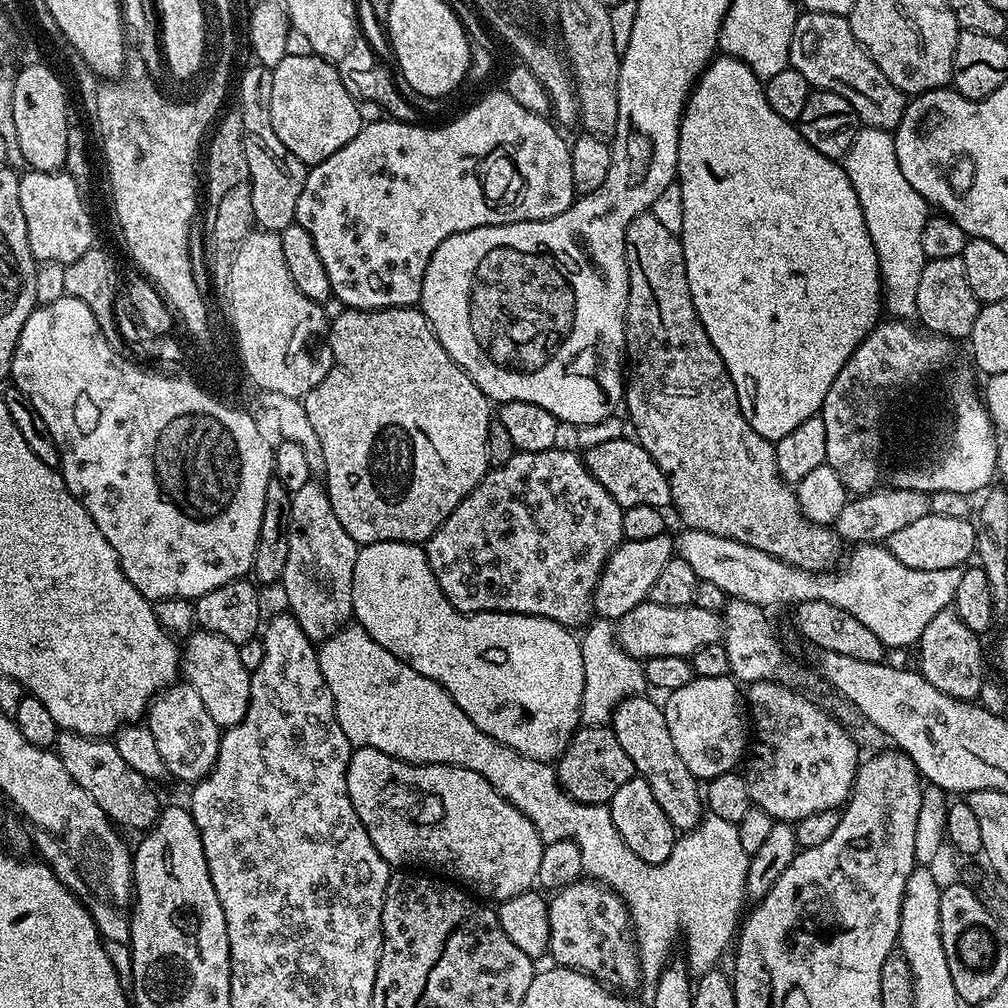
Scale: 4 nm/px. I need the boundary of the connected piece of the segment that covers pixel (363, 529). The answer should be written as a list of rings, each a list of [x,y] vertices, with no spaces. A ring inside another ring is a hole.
[[[419,307],[383,308],[377,312],[360,312],[357,308],[344,308],[332,320],[332,329],[328,332],[328,348],[332,351],[332,368],[330,364],[330,367],[325,371],[322,382],[318,382],[318,386],[314,386],[314,390],[310,390],[307,396],[303,397],[303,402],[306,406],[306,418],[310,418],[310,422],[314,425],[314,431],[318,434],[319,441],[322,442],[323,457],[326,458],[326,468],[322,478],[326,483],[326,491],[330,498],[330,506],[334,510],[334,515],[338,517],[338,522],[342,522],[342,530],[346,530],[346,534],[350,534],[350,538],[354,538],[354,542],[358,546],[377,544],[378,542],[398,542],[399,540],[404,544],[423,545],[436,533],[438,526],[442,526],[442,522],[446,522],[446,518],[450,518],[450,514],[456,509],[458,502],[466,499],[470,494],[470,490],[474,490],[474,486],[478,486],[480,479],[490,470],[488,455],[486,454],[486,434],[488,433],[488,427],[492,425],[494,419],[493,405],[484,392],[478,390],[478,386],[468,377],[466,370],[462,370],[462,366],[458,366],[458,362],[454,362],[454,358],[450,358],[450,354],[446,354],[442,342],[438,342],[434,330],[428,325],[428,320]]]

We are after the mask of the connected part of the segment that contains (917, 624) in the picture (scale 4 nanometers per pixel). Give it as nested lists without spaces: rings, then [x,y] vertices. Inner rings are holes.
[[[693,528],[675,533],[674,552],[692,567],[697,581],[714,582],[714,586],[724,591],[725,597],[761,606],[792,606],[811,600],[825,600],[830,602],[830,606],[838,606],[846,610],[846,614],[852,614],[888,650],[915,645],[919,641],[922,630],[926,630],[934,614],[952,604],[958,581],[964,573],[963,567],[910,570],[902,566],[902,562],[898,562],[898,558],[894,558],[883,543],[853,547],[835,570],[807,572],[762,550],[754,550],[754,546]]]

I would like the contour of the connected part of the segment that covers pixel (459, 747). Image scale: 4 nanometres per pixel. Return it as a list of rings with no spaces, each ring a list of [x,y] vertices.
[[[346,626],[336,632],[319,645],[316,657],[322,678],[326,678],[326,686],[334,698],[338,726],[342,726],[342,734],[346,734],[353,746],[382,750],[382,754],[396,756],[406,764],[453,764],[474,770],[474,774],[482,774],[482,778],[486,778],[486,782],[490,782],[490,786],[494,786],[506,802],[510,802],[519,812],[526,814],[530,822],[534,822],[534,830],[538,830],[545,844],[559,840],[578,842],[578,850],[582,850],[584,876],[595,880],[597,884],[603,884],[611,892],[617,892],[628,907],[636,938],[636,953],[640,959],[640,975],[645,981],[655,982],[662,974],[673,955],[672,943],[679,938],[680,932],[688,947],[686,963],[689,973],[708,972],[721,963],[724,951],[727,948],[729,951],[737,935],[738,921],[742,916],[740,906],[746,902],[744,887],[749,856],[746,850],[742,850],[738,826],[734,822],[725,822],[711,814],[705,815],[699,826],[677,839],[666,862],[642,862],[642,858],[638,858],[638,854],[634,854],[634,850],[622,842],[622,834],[618,834],[618,826],[614,826],[614,818],[607,806],[583,804],[570,798],[564,792],[564,787],[557,782],[555,767],[549,761],[526,758],[510,746],[490,738],[490,734],[482,734],[482,730],[478,730],[478,726],[466,718],[464,711],[453,702],[439,682],[418,674],[418,670],[406,662],[394,658],[394,654],[378,646],[378,642],[374,642],[374,638],[370,638],[364,628]]]

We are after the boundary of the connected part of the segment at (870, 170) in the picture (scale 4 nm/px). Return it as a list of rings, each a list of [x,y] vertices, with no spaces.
[[[861,127],[842,163],[850,178],[850,186],[854,186],[854,194],[858,194],[858,206],[862,206],[862,218],[866,218],[866,230],[878,254],[883,307],[889,317],[915,321],[918,278],[922,278],[926,263],[922,250],[922,226],[928,221],[930,205],[902,175],[896,137],[892,132]]]

